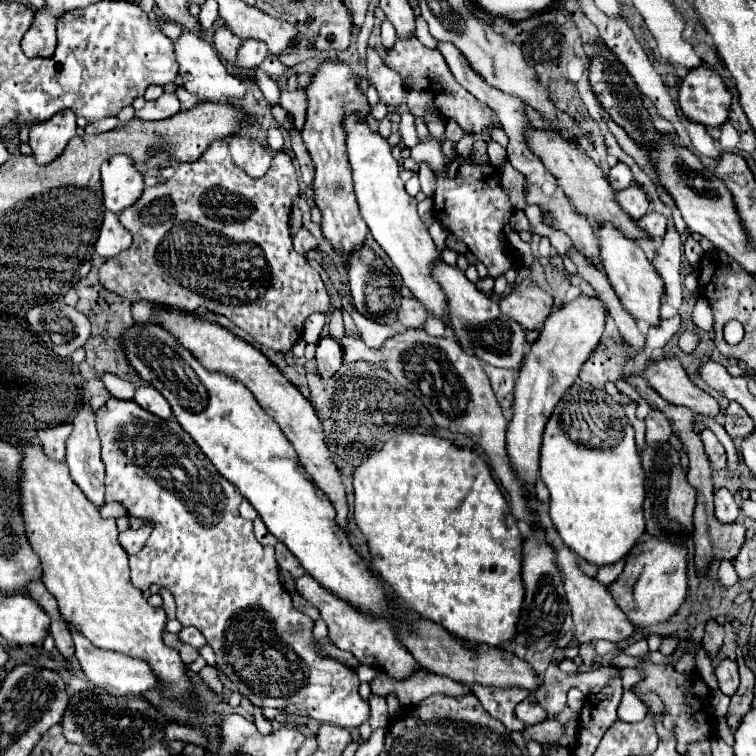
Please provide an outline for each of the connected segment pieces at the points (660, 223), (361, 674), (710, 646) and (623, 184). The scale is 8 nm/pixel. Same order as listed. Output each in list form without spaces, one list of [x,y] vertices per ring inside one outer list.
[[[648,212],[638,220],[638,226],[652,238],[662,238],[666,232],[666,218],[658,212]]]
[[[360,664],[356,668],[356,673],[360,682],[370,682],[372,681],[380,672],[380,669],[374,668],[374,666],[368,666],[364,664]]]
[[[710,620],[706,624],[706,634],[704,634],[704,650],[710,658],[716,658],[720,648],[722,648],[722,640],[724,640],[724,628],[720,624],[716,624],[714,620]]]
[[[618,162],[614,168],[610,168],[608,182],[610,182],[610,186],[618,192],[618,190],[622,190],[622,188],[628,188],[628,186],[634,182],[634,178],[632,178],[630,168],[628,168],[626,164]]]

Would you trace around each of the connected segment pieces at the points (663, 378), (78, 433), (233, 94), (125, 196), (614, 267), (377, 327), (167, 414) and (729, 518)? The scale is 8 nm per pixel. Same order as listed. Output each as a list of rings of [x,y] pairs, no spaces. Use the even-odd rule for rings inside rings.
[[[664,356],[658,360],[650,360],[642,376],[650,384],[650,388],[654,388],[666,402],[688,406],[694,414],[700,416],[710,416],[720,422],[724,420],[718,410],[718,402],[690,382],[676,358]]]
[[[82,402],[80,412],[72,420],[72,426],[74,426],[74,432],[66,440],[66,464],[70,468],[70,476],[92,504],[102,506],[104,504],[104,464],[100,458],[100,438],[96,432],[96,418],[86,402]]]
[[[186,30],[176,42],[176,60],[180,64],[180,78],[184,88],[204,100],[220,100],[220,98],[242,98],[246,94],[246,86],[238,80],[228,68],[222,64],[220,56],[214,52],[212,44],[206,42],[200,34]]]
[[[118,154],[102,164],[102,190],[104,190],[104,206],[110,212],[118,214],[122,208],[128,208],[130,204],[134,204],[140,198],[140,194],[144,190],[144,176],[134,168],[130,156]]]
[[[612,224],[596,226],[596,238],[598,238],[600,260],[602,260],[602,266],[606,270],[606,276],[610,280],[614,292],[622,300],[624,308],[634,316],[634,320],[642,320],[642,322],[648,322],[648,324],[656,326],[658,320],[660,320],[658,308],[660,308],[660,302],[662,302],[660,298],[664,294],[664,290],[662,290],[664,282],[658,276],[652,262],[646,258],[646,254],[642,252],[642,248],[636,242],[626,238]]]
[[[342,296],[342,304],[344,304],[344,310],[352,316],[354,324],[360,328],[362,340],[366,342],[366,346],[370,346],[370,348],[382,348],[382,344],[396,334],[390,326],[378,324],[378,322],[374,322],[374,320],[370,320],[370,318],[364,318],[360,312],[356,312],[356,310],[350,306],[350,302],[348,302],[344,296]]]
[[[150,384],[146,386],[140,386],[136,390],[136,396],[134,396],[134,402],[138,406],[142,406],[144,410],[164,418],[164,420],[170,420],[172,418],[172,412],[170,412],[170,404],[166,404],[166,400],[162,400],[162,394],[156,390],[156,388],[150,388]]]
[[[720,488],[714,492],[714,508],[716,508],[716,518],[722,524],[736,522],[740,514],[740,504],[736,502],[734,494],[728,488]]]

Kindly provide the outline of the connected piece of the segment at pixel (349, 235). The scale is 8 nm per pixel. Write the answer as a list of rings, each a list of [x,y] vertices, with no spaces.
[[[324,60],[314,70],[312,80],[306,86],[306,98],[308,98],[308,114],[302,130],[302,140],[316,170],[312,188],[314,188],[314,202],[322,212],[320,228],[324,238],[330,240],[336,252],[346,260],[346,256],[352,252],[354,246],[364,244],[368,226],[360,216],[358,202],[354,196],[352,170],[346,150],[346,130],[342,126],[344,126],[344,118],[350,114],[358,116],[360,120],[366,120],[366,116],[370,114],[370,104],[368,98],[358,88],[358,76],[350,70],[348,64],[340,60]]]

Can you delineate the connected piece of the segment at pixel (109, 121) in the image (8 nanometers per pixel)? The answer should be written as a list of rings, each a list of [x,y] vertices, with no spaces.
[[[104,118],[104,120],[98,120],[98,122],[88,122],[86,124],[86,130],[90,132],[108,132],[108,130],[114,130],[118,126],[118,118]]]

